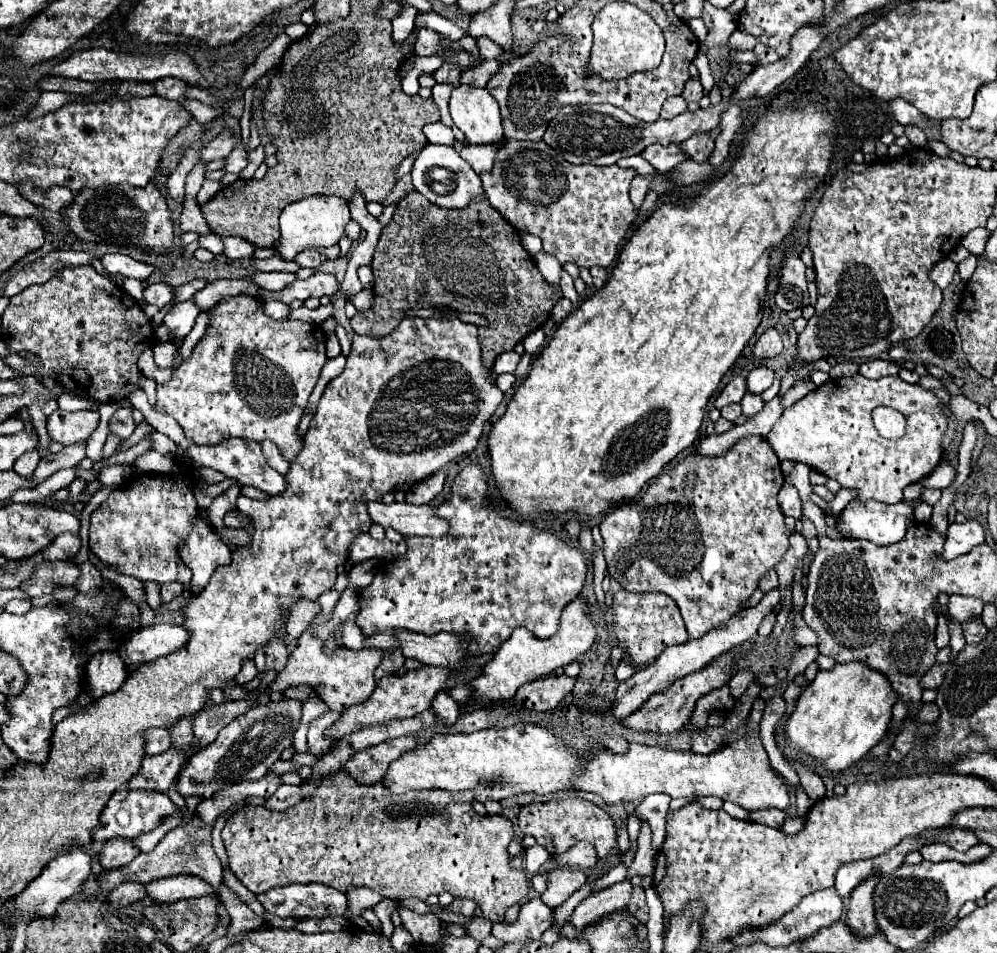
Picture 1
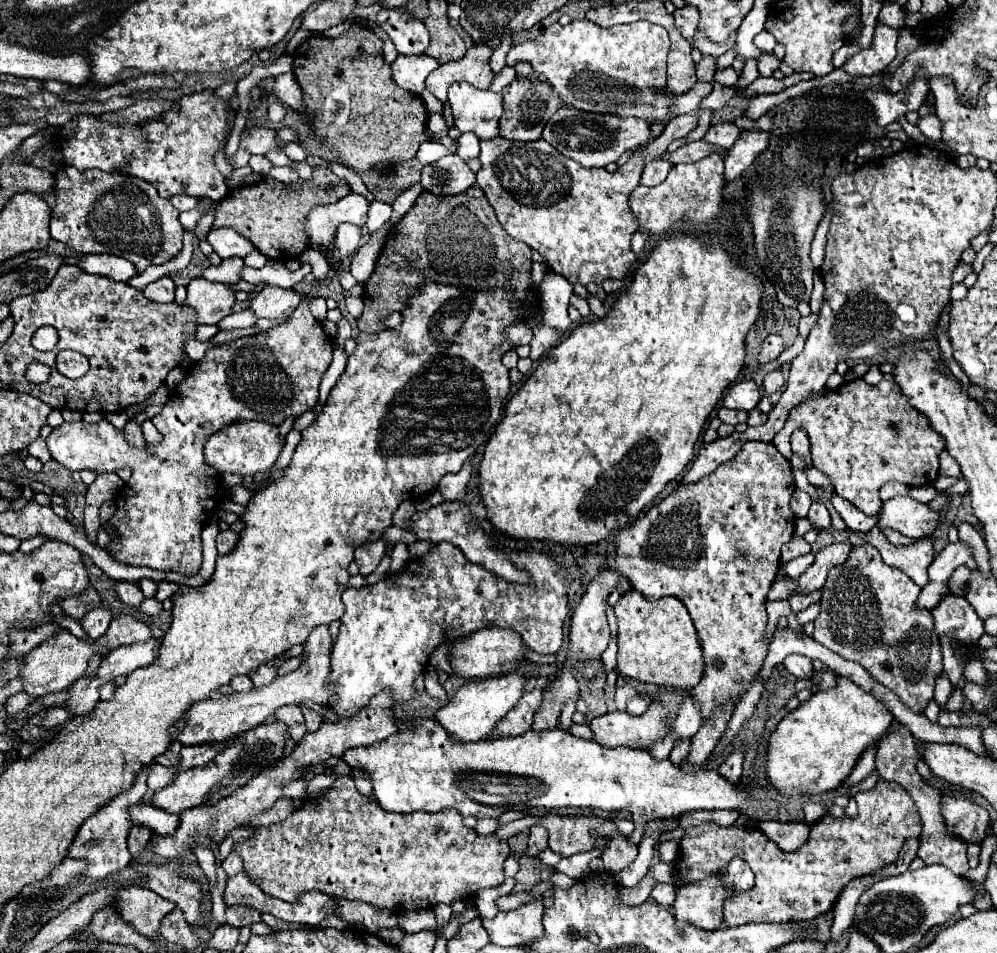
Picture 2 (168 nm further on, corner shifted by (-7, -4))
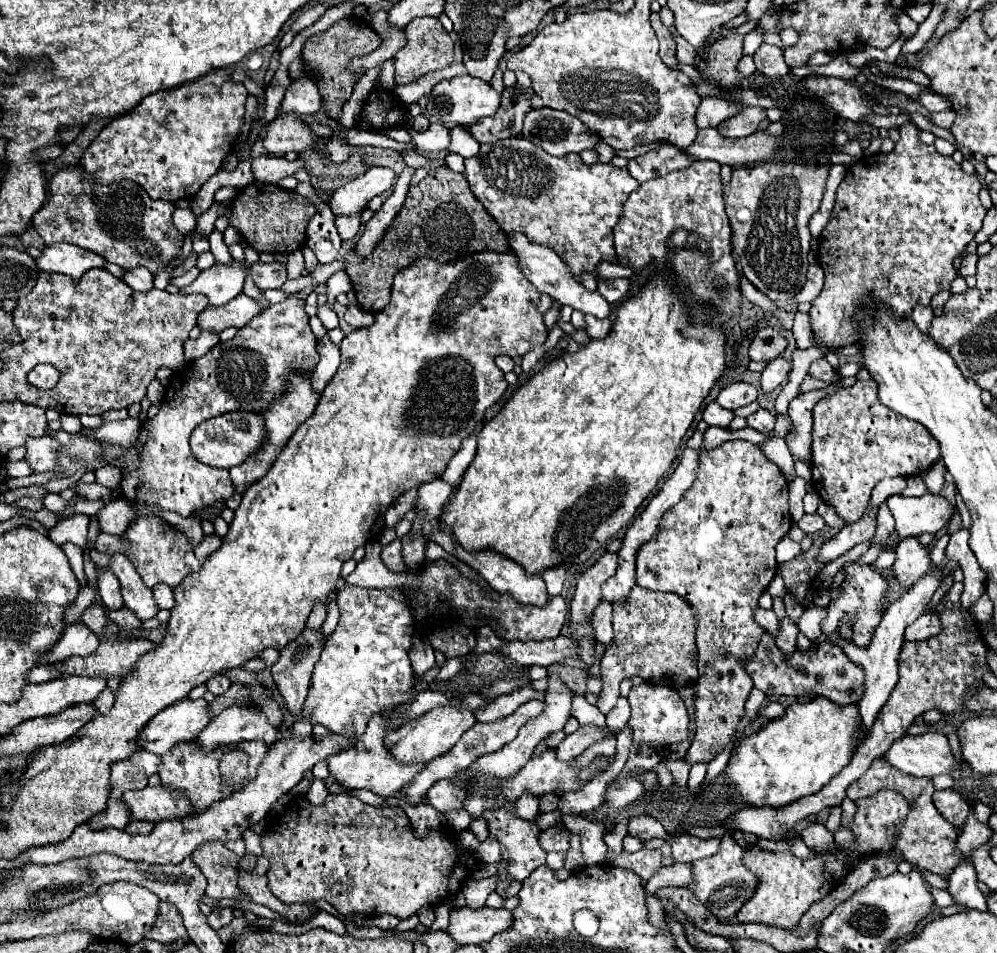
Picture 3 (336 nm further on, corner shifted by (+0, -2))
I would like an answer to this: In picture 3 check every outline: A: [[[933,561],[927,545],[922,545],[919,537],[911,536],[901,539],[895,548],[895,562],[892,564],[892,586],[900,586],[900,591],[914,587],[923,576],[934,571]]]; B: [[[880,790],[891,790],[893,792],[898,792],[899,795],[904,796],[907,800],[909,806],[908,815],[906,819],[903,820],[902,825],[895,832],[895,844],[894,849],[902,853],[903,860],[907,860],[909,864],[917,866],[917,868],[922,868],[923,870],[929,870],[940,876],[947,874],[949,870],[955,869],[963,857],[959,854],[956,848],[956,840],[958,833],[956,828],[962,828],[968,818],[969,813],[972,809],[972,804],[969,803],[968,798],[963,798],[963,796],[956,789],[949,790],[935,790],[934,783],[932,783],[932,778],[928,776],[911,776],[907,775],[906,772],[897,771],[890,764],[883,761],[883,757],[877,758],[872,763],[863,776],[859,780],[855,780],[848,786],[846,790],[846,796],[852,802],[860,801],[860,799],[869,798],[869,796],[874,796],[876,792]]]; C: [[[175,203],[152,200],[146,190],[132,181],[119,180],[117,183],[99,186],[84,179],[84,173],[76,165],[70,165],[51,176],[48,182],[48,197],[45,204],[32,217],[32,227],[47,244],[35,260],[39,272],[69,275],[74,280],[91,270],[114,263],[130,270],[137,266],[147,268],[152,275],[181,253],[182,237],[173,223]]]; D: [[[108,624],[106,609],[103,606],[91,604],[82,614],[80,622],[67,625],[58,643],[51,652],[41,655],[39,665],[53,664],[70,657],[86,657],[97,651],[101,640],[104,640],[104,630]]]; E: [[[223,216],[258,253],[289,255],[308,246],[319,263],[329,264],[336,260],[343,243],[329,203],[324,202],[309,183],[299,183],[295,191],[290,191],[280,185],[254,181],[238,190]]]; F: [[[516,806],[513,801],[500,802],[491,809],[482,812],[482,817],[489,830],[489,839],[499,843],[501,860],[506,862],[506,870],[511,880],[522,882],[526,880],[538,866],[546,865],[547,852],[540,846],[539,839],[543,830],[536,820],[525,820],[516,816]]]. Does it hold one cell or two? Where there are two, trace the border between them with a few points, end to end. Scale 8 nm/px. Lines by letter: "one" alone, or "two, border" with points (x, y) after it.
A: one
B: two, border (935, 790), (931, 795), (931, 802), (955, 828)
C: two, border (47, 245), (55, 242), (67, 242), (78, 245), (97, 253), (105, 262)
D: two, border (81, 620), (91, 631), (101, 639)
E: two, border (294, 191), (303, 195), (315, 208), (314, 215), (305, 227), (305, 245)
F: one

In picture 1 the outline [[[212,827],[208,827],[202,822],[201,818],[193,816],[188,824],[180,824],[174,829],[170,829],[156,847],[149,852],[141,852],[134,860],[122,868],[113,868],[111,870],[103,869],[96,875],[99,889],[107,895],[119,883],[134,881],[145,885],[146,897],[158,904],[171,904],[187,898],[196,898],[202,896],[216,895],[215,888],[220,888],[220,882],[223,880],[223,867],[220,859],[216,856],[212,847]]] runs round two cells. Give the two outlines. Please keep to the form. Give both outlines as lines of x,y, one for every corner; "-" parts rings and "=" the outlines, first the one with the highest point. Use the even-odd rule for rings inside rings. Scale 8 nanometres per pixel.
193,816
188,824
180,824
174,829
170,829
156,847
149,852
141,852
134,860
122,868
113,868
111,870
103,869
96,875
99,889
107,895
119,883
134,881
144,885
167,878
169,876
179,876
187,874
197,876
200,879
210,883
212,887
220,888
220,882
223,880
223,867
220,859
216,856
212,847
212,827
208,827
202,822
201,818
=
180,874
145,885
146,897
158,904
171,904
187,898
216,895
215,888
197,876

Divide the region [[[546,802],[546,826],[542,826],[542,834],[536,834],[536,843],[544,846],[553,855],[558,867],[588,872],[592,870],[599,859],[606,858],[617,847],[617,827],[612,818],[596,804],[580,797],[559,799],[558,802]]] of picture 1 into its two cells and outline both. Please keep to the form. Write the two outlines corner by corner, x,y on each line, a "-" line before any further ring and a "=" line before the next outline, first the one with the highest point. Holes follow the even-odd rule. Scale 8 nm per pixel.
580,797
559,799
558,802
546,802
546,826
542,834
536,834
536,843
544,846
551,855
560,855
575,842
586,841
596,849
598,859
606,858
617,847
617,827
612,818
596,804
=
575,842
572,847
560,855
553,855
558,867
568,867
572,869
588,872
592,870
599,859
596,849
589,842

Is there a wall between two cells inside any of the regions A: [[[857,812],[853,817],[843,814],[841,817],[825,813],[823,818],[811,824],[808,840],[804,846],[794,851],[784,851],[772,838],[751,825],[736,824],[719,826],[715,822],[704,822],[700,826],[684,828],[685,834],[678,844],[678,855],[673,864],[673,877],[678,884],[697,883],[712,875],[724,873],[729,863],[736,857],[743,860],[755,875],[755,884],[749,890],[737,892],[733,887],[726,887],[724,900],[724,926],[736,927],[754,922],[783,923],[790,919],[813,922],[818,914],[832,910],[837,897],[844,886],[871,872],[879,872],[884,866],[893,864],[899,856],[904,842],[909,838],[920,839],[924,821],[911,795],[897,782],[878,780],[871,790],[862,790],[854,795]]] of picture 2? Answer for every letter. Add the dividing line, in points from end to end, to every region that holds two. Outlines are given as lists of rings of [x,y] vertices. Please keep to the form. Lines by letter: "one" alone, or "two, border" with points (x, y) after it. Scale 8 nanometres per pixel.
A: one

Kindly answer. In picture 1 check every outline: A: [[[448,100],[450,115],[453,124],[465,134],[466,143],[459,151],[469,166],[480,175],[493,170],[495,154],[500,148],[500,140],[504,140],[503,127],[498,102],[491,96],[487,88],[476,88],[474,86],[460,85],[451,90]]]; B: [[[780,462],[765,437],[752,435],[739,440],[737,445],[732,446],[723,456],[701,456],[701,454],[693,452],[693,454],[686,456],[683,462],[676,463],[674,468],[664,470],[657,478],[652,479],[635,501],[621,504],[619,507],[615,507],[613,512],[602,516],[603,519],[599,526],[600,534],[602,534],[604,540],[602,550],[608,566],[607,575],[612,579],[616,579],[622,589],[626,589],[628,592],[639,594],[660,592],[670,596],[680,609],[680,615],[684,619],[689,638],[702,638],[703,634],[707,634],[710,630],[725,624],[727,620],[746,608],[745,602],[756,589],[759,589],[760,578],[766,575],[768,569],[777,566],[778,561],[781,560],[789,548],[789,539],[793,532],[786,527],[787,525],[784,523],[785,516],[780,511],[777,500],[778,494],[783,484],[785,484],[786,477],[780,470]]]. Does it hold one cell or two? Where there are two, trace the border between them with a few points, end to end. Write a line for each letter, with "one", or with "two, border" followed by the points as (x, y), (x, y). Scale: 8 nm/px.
A: two, border (467, 143), (483, 143), (499, 143)
B: one

